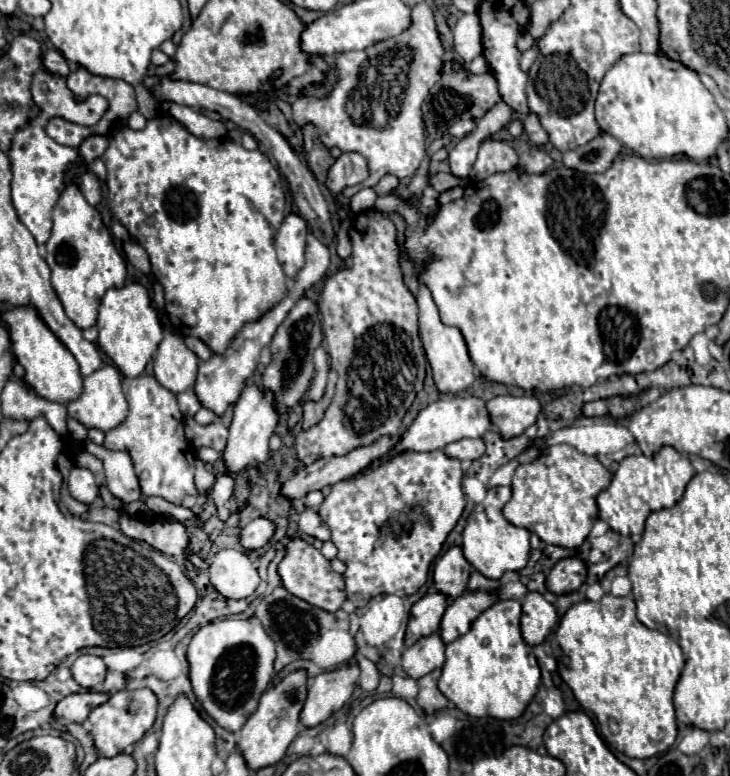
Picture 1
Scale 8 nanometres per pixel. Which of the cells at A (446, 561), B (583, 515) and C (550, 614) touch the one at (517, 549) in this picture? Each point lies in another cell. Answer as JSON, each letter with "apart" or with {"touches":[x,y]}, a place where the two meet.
{"A":{"touches":[465,557]},"B":{"touches":[510,521]},"C":"apart"}

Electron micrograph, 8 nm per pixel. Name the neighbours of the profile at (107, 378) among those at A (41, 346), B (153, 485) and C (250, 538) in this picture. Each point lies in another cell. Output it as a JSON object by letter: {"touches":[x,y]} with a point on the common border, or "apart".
{"A":{"touches":[79,394]},"B":{"touches":[127,406]},"C":"apart"}

